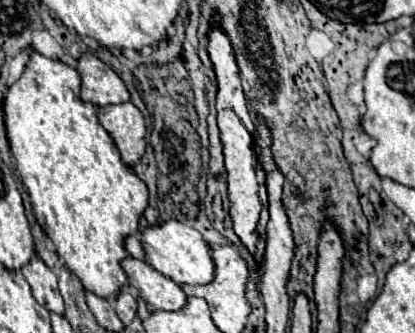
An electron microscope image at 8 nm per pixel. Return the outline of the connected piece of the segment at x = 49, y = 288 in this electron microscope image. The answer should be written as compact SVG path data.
M32 256L32 260L20 270L20 274L30 284L32 296L36 298L36 302L40 306L44 306L46 310L50 310L54 314L64 316L64 300L62 300L62 296L58 292L56 276L38 256Z

